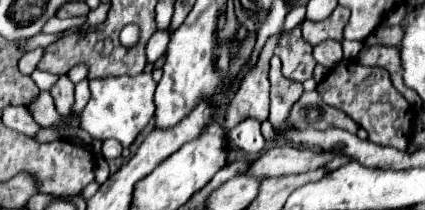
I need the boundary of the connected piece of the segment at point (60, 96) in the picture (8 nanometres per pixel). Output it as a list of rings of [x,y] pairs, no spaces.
[[[62,76],[62,78],[54,84],[54,88],[50,90],[50,94],[54,96],[56,110],[58,110],[62,116],[72,114],[72,106],[74,106],[74,82],[72,82],[68,76]]]

